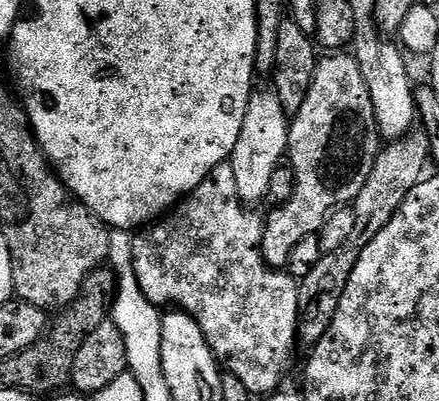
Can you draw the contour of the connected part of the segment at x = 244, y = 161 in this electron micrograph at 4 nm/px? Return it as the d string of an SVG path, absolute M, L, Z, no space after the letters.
M256 89L245 112L245 124L241 124L241 136L229 159L233 176L237 176L237 192L243 202L255 204L270 195L273 174L279 170L287 154L290 131L289 116L285 108L281 108L281 100L277 100L274 89Z

